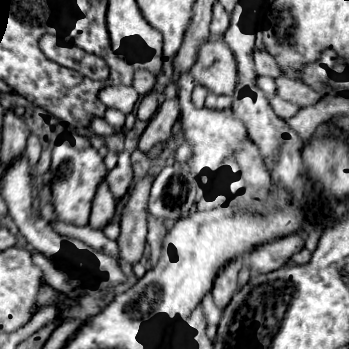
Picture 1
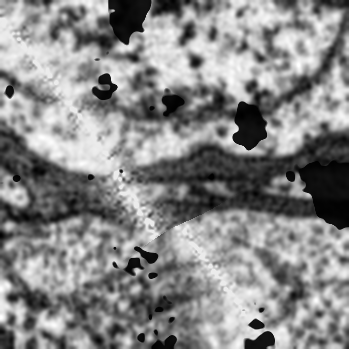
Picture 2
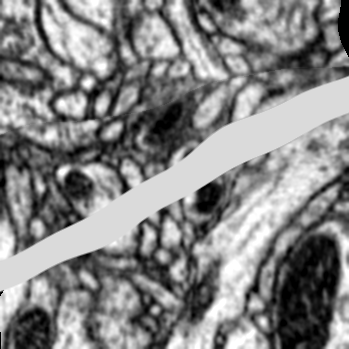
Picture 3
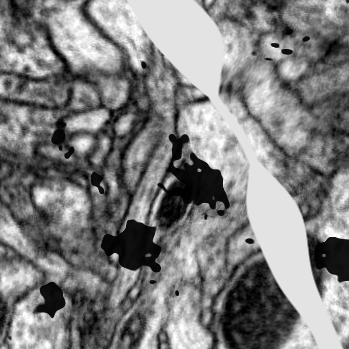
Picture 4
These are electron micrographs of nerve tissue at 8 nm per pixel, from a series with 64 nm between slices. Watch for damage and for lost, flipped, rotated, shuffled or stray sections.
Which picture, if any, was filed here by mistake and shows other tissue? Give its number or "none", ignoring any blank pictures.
2

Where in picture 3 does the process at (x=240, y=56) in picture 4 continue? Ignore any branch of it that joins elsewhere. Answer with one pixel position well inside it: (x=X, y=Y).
(x=150, y=36)

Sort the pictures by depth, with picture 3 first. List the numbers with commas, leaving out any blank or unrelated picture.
3, 1, 4

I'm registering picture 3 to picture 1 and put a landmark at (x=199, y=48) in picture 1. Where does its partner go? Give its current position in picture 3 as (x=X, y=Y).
(x=143, y=31)

